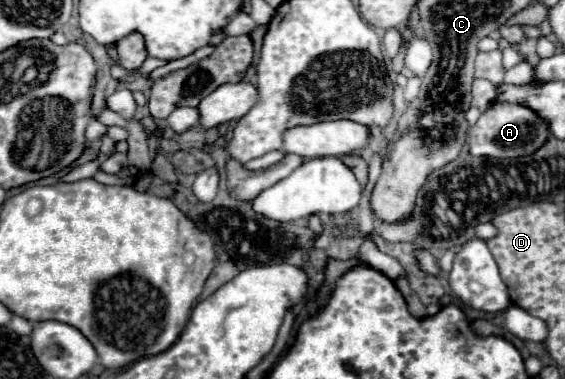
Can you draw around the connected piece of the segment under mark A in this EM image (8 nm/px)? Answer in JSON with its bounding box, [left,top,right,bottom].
[469,103,549,159]

